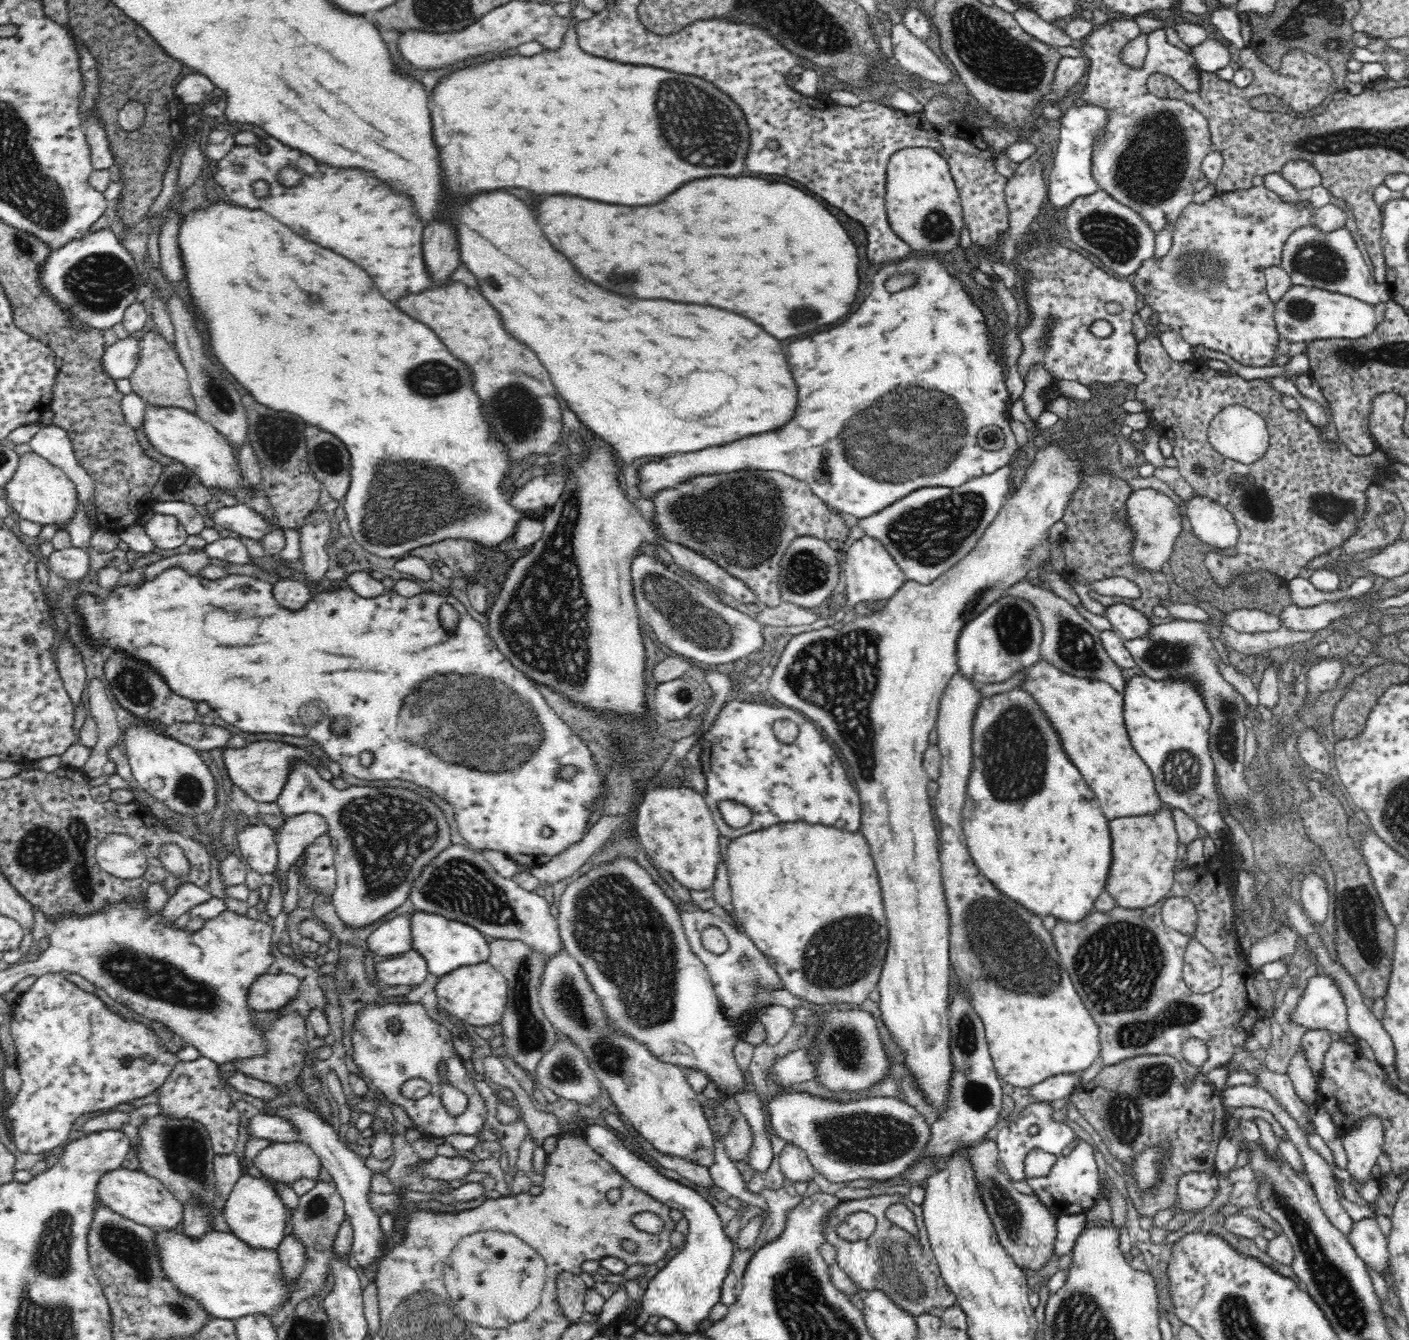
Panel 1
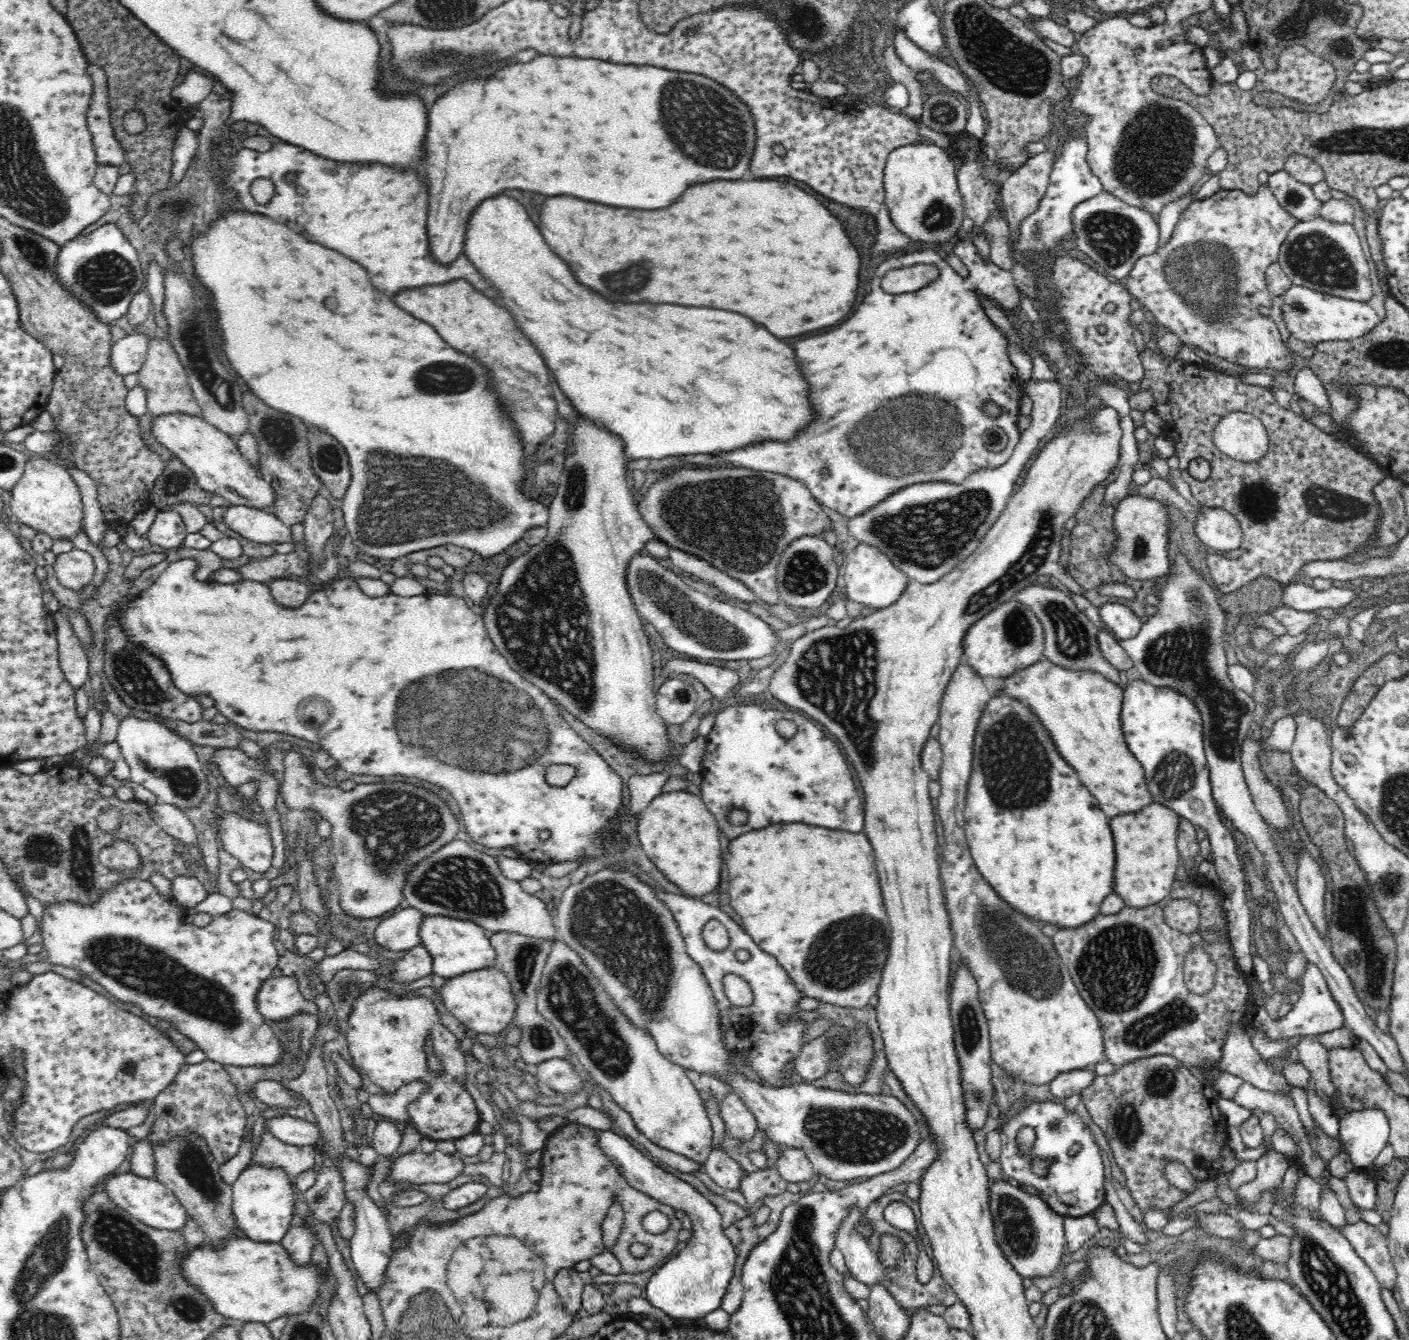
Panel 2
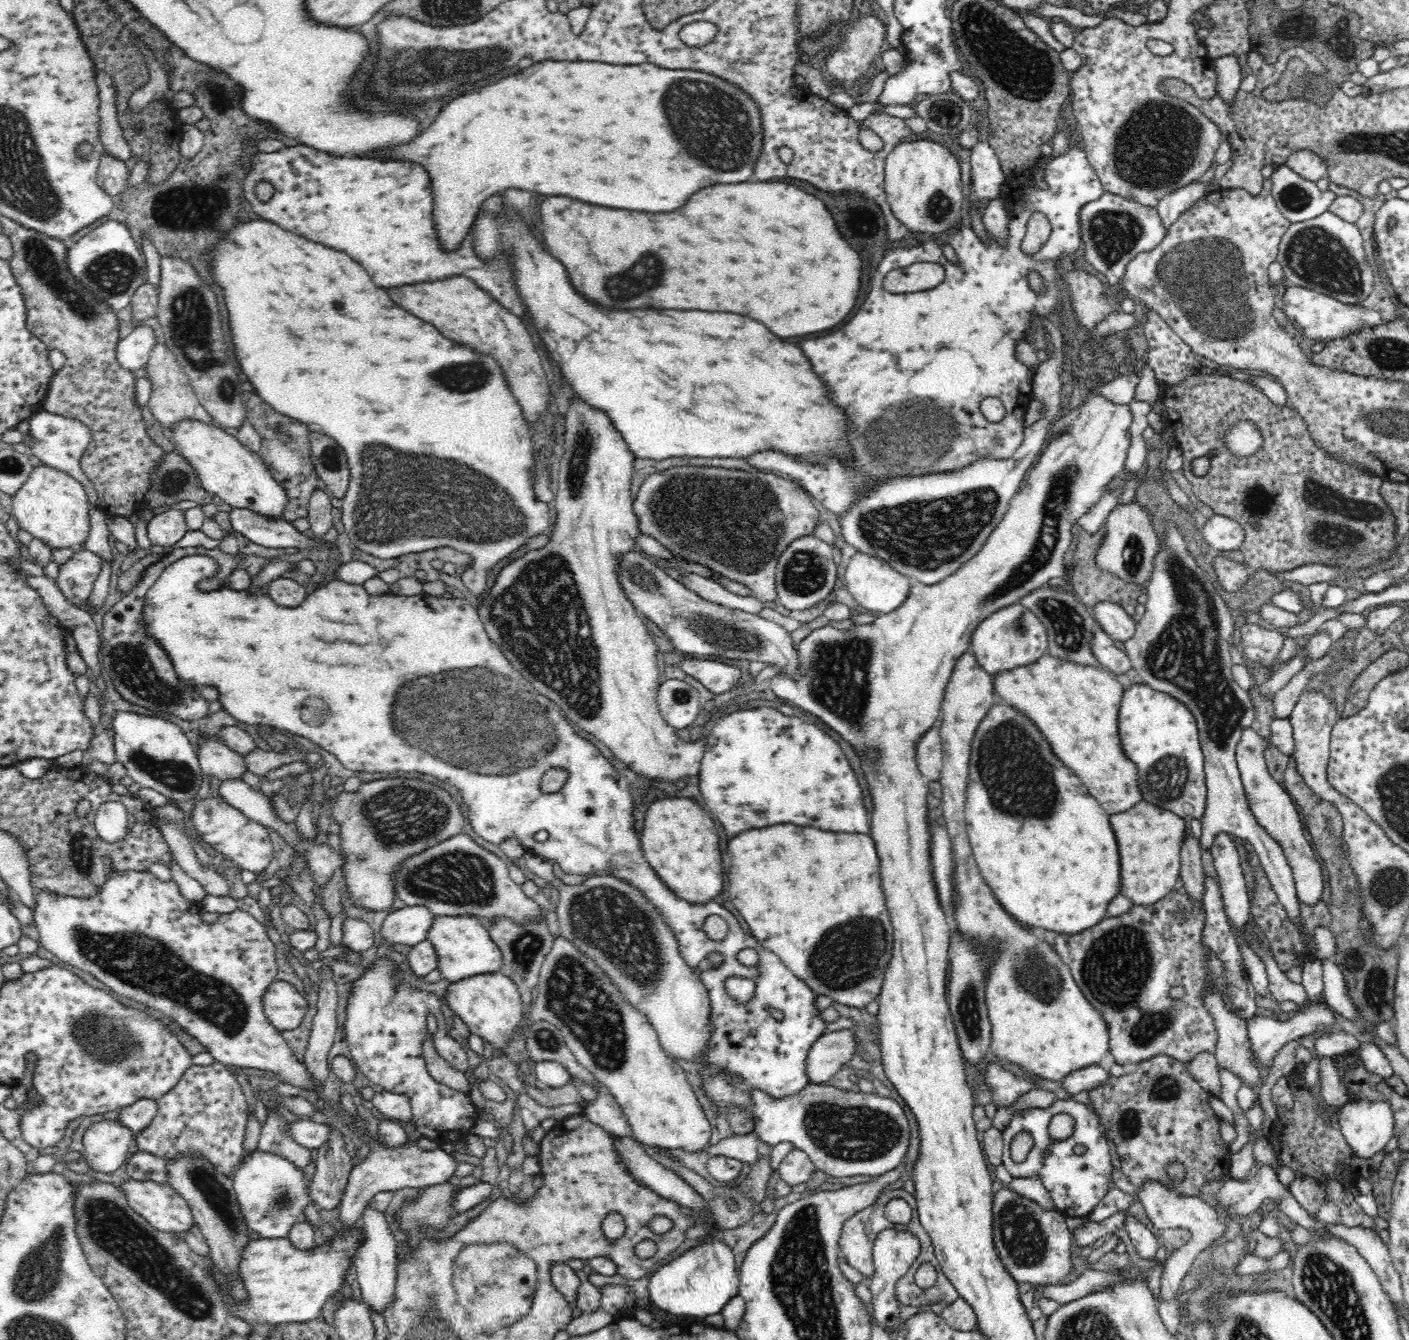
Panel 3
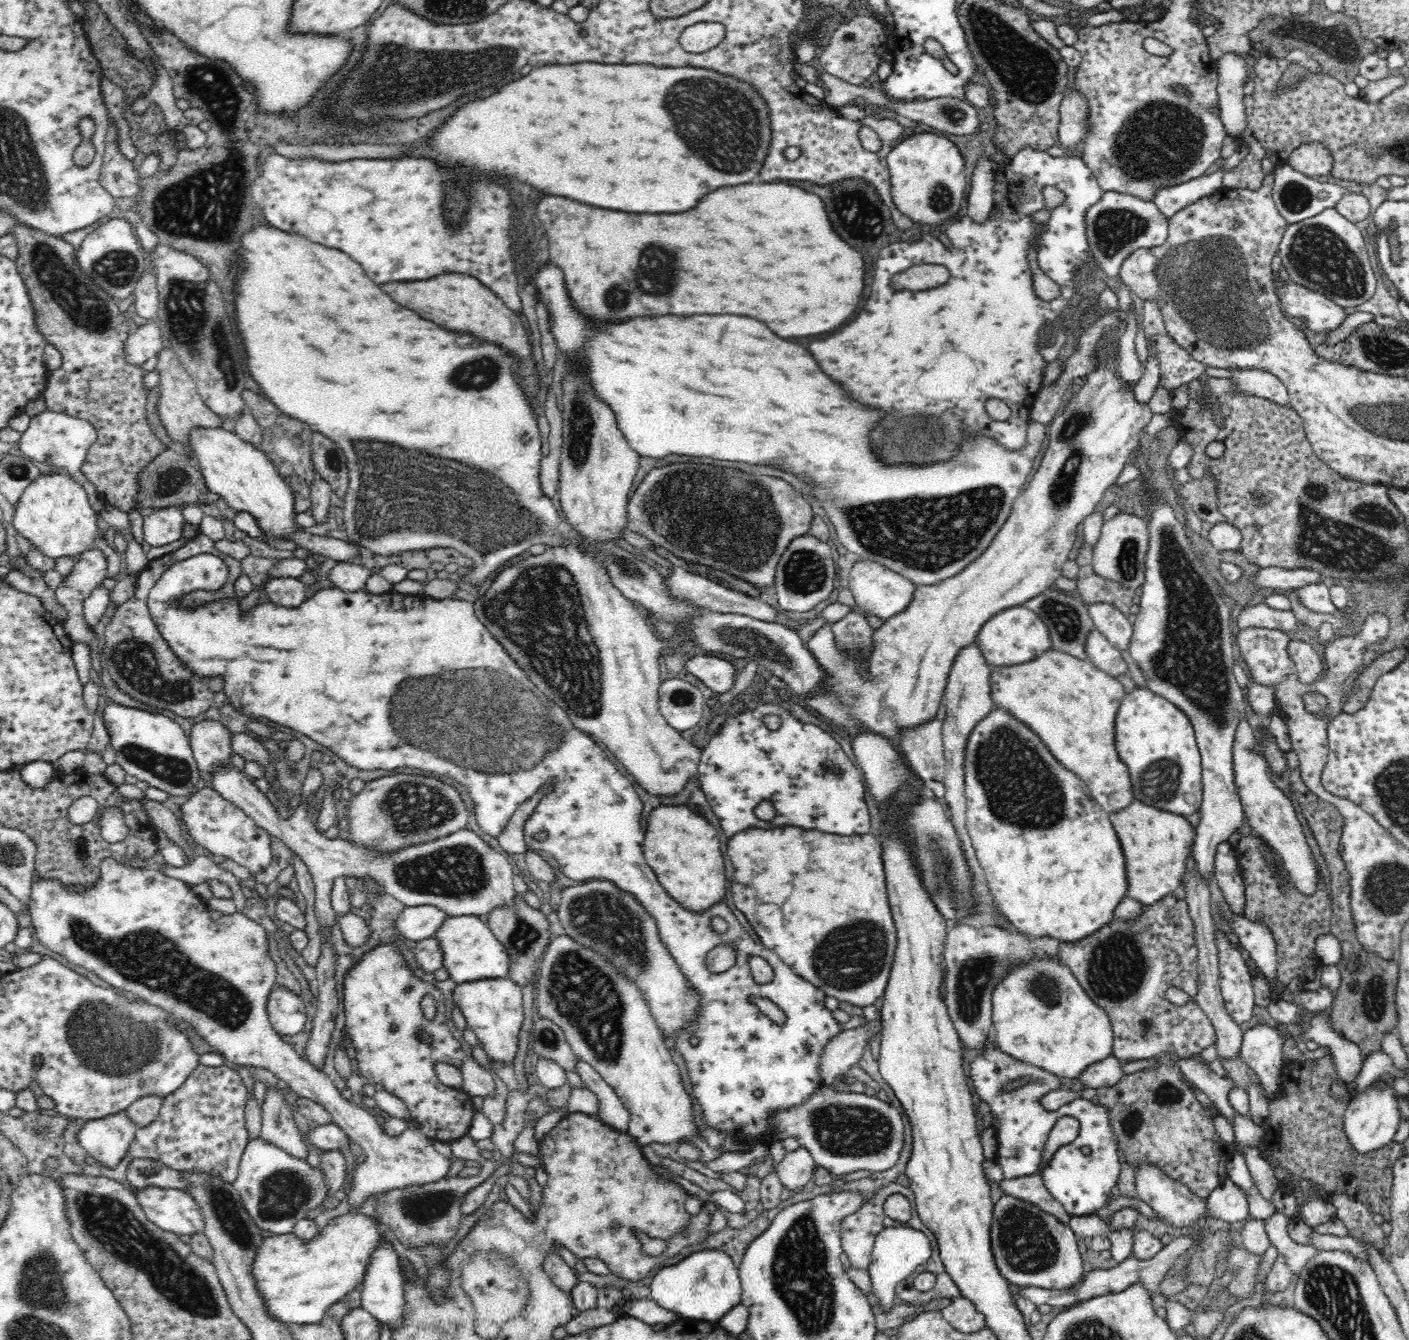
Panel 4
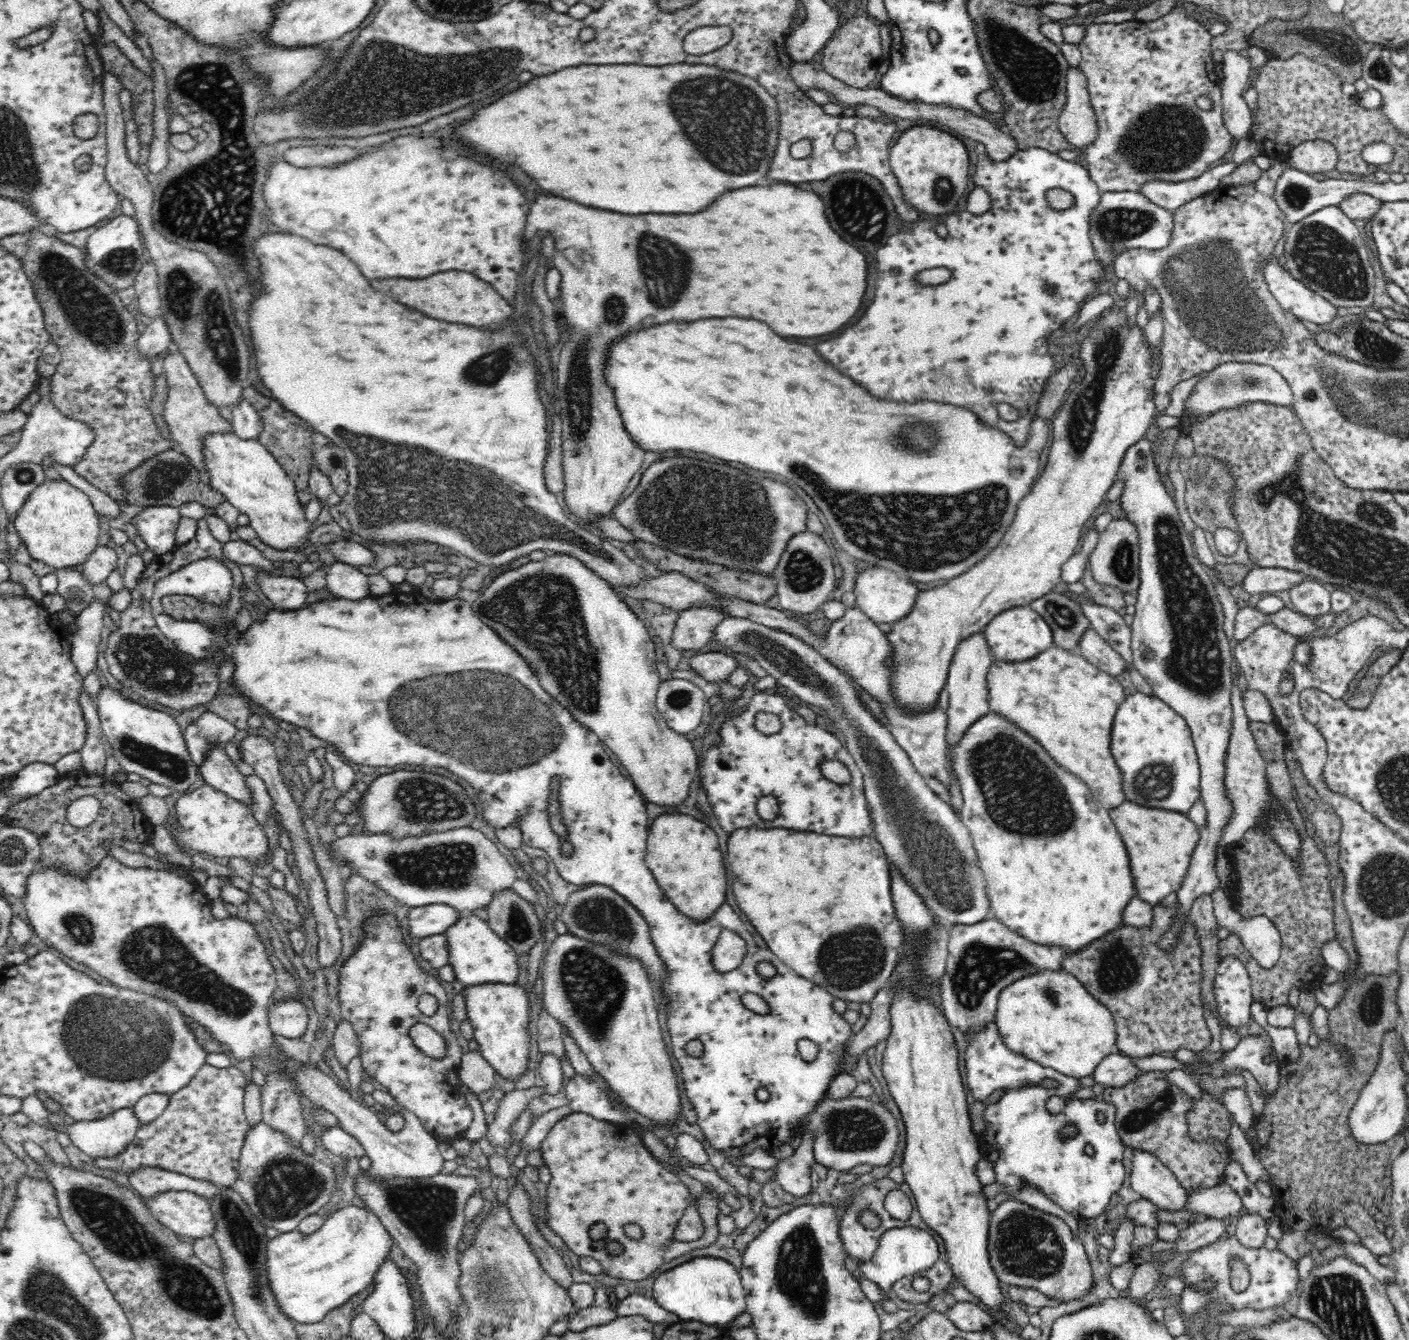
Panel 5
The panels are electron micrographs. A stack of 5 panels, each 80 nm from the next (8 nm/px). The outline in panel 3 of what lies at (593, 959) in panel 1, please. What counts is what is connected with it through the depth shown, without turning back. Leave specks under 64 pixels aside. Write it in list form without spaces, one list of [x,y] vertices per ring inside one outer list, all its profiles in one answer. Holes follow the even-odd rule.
[[[530,851],[523,854],[526,866],[530,868],[532,874],[542,878],[544,882],[552,884],[559,891],[559,901],[557,911],[557,920],[560,927],[560,935],[566,937],[574,943],[580,950],[589,957],[596,958],[604,970],[616,978],[620,988],[628,992],[630,1002],[636,1002],[640,1010],[648,1014],[648,1019],[655,1026],[659,1034],[660,1043],[667,1050],[668,1055],[672,1058],[682,1058],[691,1062],[698,1062],[700,1052],[706,1048],[708,1038],[710,1038],[710,1012],[709,998],[704,985],[698,980],[697,975],[689,970],[685,960],[678,954],[676,941],[673,940],[669,928],[664,926],[662,918],[648,906],[638,894],[638,890],[632,890],[632,886],[626,886],[625,882],[608,875],[596,875],[590,877],[578,885],[566,885],[554,876],[552,871],[552,862],[536,855]],[[810,1083],[795,1097],[774,1101],[762,1090],[752,1090],[754,1132],[770,1145],[791,1143],[806,1152],[815,1168],[834,1178],[867,1175],[878,1177],[895,1170],[910,1143],[907,1116],[894,1099],[844,1090],[840,1085]]]

